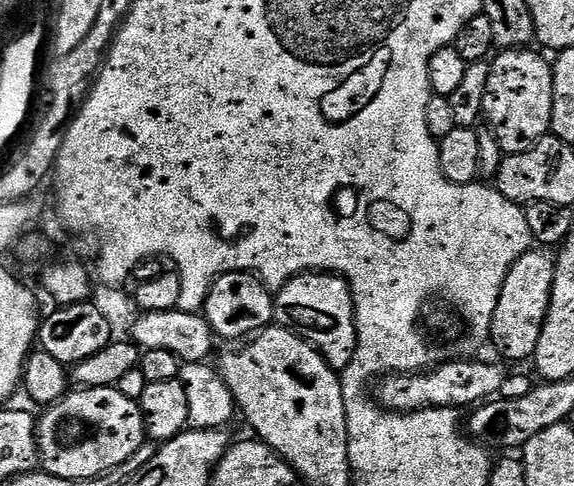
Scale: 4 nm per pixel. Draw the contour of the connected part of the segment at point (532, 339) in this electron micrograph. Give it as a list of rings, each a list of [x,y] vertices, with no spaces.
[[[532,247],[508,271],[508,279],[504,279],[504,287],[500,291],[500,303],[496,303],[496,315],[492,315],[492,327],[490,328],[489,340],[494,341],[494,349],[507,362],[526,361],[529,362],[536,351],[536,343],[540,343],[540,331],[544,331],[544,319],[550,310],[552,299],[552,283],[556,275],[556,260],[553,252],[542,247]]]

